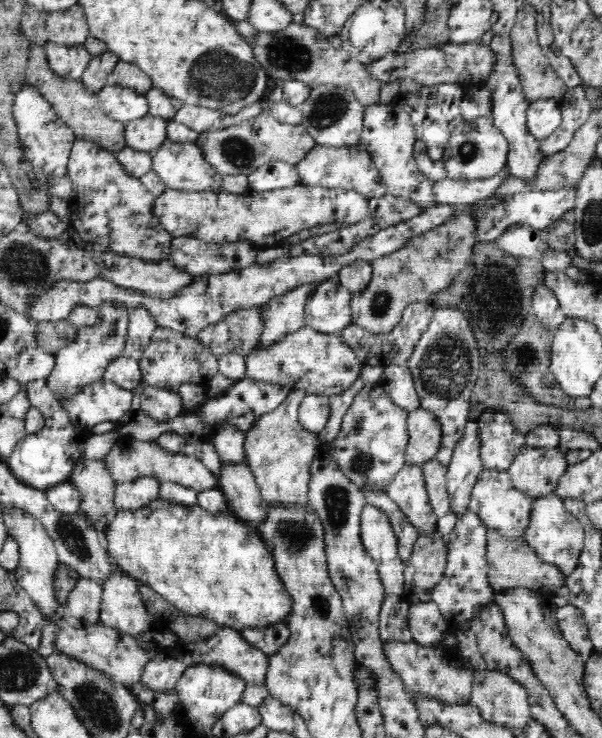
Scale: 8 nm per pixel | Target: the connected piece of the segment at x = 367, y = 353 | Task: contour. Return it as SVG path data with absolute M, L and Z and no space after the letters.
M426 301L411 303L402 312L400 321L396 326L386 333L372 333L355 323L342 330L340 336L342 336L345 344L352 347L362 364L360 375L365 385L372 387L378 383L380 378L382 378L383 367L406 366L414 346L427 330L431 318L430 314L433 311L432 307L433 304Z

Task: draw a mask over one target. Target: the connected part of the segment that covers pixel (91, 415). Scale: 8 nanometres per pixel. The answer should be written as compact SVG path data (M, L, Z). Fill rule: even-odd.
M104 379L88 385L65 410L77 427L91 428L100 422L122 422L123 416L138 408L137 392Z

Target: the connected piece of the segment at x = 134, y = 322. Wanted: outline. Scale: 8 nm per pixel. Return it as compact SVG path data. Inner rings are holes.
M132 310L128 317L123 354L139 361L158 327L146 310Z

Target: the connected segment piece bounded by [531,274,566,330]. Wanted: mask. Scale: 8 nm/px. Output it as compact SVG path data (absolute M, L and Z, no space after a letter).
M543 274L541 282L536 288L531 313L534 313L542 323L546 324L548 329L557 330L566 322L556 294L546 285L546 274Z

